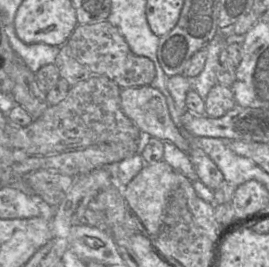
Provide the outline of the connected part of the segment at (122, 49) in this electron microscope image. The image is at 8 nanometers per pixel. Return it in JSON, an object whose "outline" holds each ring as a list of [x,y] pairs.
{"outline":[[[108,21],[93,24],[78,24],[66,42],[71,55],[86,66],[93,75],[105,76],[119,85],[121,89],[151,86],[156,76],[152,60],[134,54],[117,27]]]}

